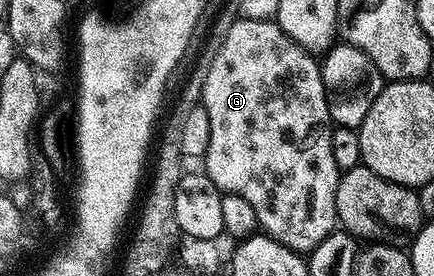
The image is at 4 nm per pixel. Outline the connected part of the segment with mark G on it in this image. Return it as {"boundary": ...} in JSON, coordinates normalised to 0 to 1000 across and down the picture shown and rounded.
{"boundary":[[[551,62],[521,109],[521,127],[512,138],[512,156],[502,167],[502,185],[493,196],[493,214],[484,225],[484,243],[475,254],[475,286],[465,297],[465,355],[461,377],[479,406],[479,449],[488,449],[488,496],[479,504],[479,551],[470,576],[470,623],[498,667],[498,681],[514,703],[541,703],[562,710],[571,739],[590,768],[590,797],[597,822],[608,837],[615,862],[631,862],[645,884],[661,891],[666,906],[677,906],[698,928],[712,924],[742,870],[765,844],[779,819],[774,783],[774,681],[783,620],[774,594],[774,576],[765,569],[765,478],[770,457],[760,438],[760,395],[751,359],[751,322],[742,286],[742,243],[728,221],[726,199],[703,181],[696,167],[684,167],[680,152],[661,130],[641,94],[638,76],[608,69],[567,69]]]}

